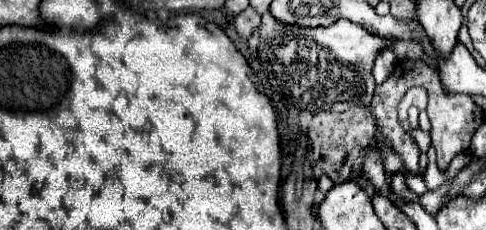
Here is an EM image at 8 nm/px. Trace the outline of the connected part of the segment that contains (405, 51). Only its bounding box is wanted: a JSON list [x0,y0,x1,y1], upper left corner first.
[391,39,425,59]

